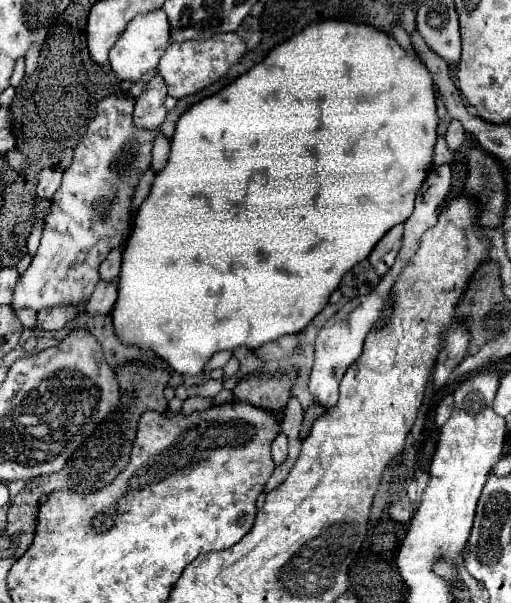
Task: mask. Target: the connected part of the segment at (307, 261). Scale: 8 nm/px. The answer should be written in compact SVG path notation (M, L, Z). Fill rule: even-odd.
M324 21L324 23L312 23L308 25L304 31L300 31L298 35L294 35L292 39L288 39L286 43L280 43L278 47L274 47L270 51L270 55L254 65L250 71L246 71L244 75L240 75L236 81L232 81L230 85L226 85L222 91L218 91L216 95L202 99L200 103L192 105L176 123L176 133L172 137L172 149L170 149L170 159L164 165L162 171L156 173L154 185L150 189L150 195L144 199L144 203L140 205L136 217L134 217L134 227L132 227L132 235L128 237L128 243L124 243L124 255L122 255L122 267L120 267L120 275L118 275L118 299L116 305L112 309L112 323L114 323L114 333L118 337L120 343L124 345L132 345L132 347L140 347L142 351L150 351L154 357L162 359L168 367L172 367L176 373L180 375L200 375L204 371L204 365L210 361L210 357L218 351L234 351L236 347L262 347L270 341L276 341L282 335L288 333L298 333L302 329L306 329L306 325L324 309L324 305L328 303L328 297L334 289L338 289L342 275L352 269L358 261L366 259L370 255L370 251L374 249L374 245L378 243L380 237L384 237L384 233L388 229L392 229L394 225L406 221L412 215L414 209L414 197L422 185L422 181L426 179L430 167L432 167L432 155L434 155L434 143L436 143L436 127L438 127L438 115L436 115L436 103L434 103L434 83L432 77L428 73L428 69L422 65L422 61L418 57L410 57L406 55L406 51L396 43L394 37L388 37L386 33L380 33L368 25L356 25L356 23L346 23L346 21Z

